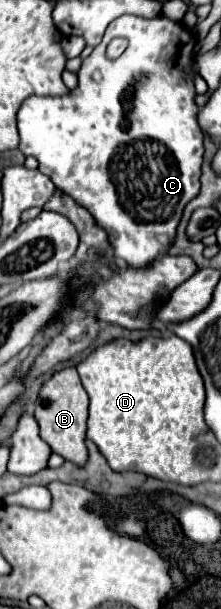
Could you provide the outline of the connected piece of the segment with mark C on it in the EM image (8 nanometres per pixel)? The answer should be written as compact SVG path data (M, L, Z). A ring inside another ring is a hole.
M121 16L121 18L117 18L115 22L109 24L109 28L103 36L103 44L99 44L95 48L95 52L105 50L107 44L117 36L123 36L123 38L129 40L127 50L117 60L109 60L109 70L107 70L107 58L91 54L83 60L83 68L79 70L79 76L85 76L87 80L79 82L79 86L75 90L71 90L71 94L59 96L59 98L31 96L21 104L21 108L17 112L17 128L19 128L19 136L21 136L19 150L23 152L23 156L35 156L39 160L39 172L49 176L51 182L55 184L55 188L73 196L83 208L87 208L93 214L97 224L107 230L109 240L115 248L115 256L123 258L131 268L147 268L149 264L153 264L161 254L165 254L171 248L171 244L177 236L177 226L181 222L183 208L187 206L189 200L193 200L199 194L199 178L201 178L201 164L203 164L205 148L203 148L203 132L197 124L199 106L195 104L197 92L195 92L195 84L193 84L193 74L187 72L187 68L195 66L195 60L193 60L193 56L189 56L189 62L183 62L183 64L179 62L179 58L181 58L181 34L183 34L181 22L175 22L167 16L159 16L159 18Z

